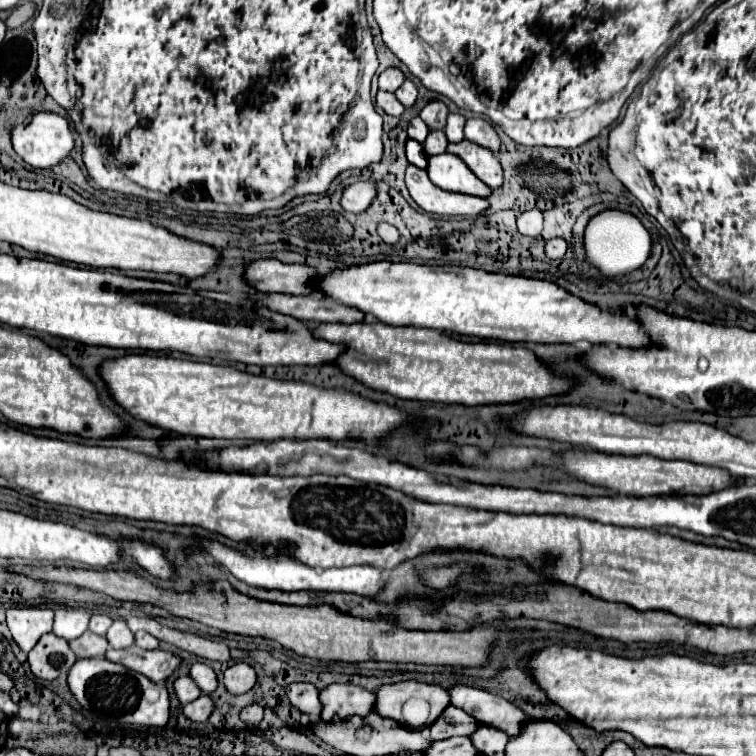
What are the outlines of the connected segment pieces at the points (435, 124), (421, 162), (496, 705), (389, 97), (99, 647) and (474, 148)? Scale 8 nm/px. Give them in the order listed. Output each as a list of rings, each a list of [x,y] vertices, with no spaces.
[[[440,100],[428,102],[420,112],[420,118],[426,122],[430,130],[444,130],[446,116],[448,116],[448,108]]]
[[[408,140],[406,142],[406,154],[408,154],[410,164],[414,164],[418,168],[426,168],[428,166],[428,156],[424,154],[422,144],[418,144],[416,140]]]
[[[458,684],[450,690],[450,698],[454,706],[472,714],[480,724],[502,730],[510,738],[520,734],[520,730],[528,722],[532,722],[532,716],[522,712],[518,706],[508,702],[506,698],[480,688]]]
[[[380,90],[378,96],[376,96],[376,102],[378,102],[378,106],[380,106],[386,114],[390,114],[390,116],[400,116],[400,114],[404,112],[404,106],[398,102],[398,98],[396,98],[392,92]]]
[[[86,632],[80,638],[70,642],[70,648],[76,652],[78,658],[92,658],[92,656],[104,656],[108,650],[108,640],[104,636],[98,636],[94,632]]]
[[[462,140],[458,144],[448,144],[448,152],[450,154],[456,154],[458,158],[462,158],[464,164],[484,184],[488,184],[492,190],[496,190],[496,188],[502,186],[504,172],[502,172],[502,166],[500,166],[498,158],[490,150],[478,146],[474,142],[470,142],[470,140]]]

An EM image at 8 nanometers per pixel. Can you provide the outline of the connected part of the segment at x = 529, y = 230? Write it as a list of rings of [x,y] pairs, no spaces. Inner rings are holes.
[[[540,210],[522,212],[522,214],[518,216],[518,230],[520,230],[520,234],[524,234],[524,236],[538,238],[540,232],[542,232],[542,212],[540,212]]]

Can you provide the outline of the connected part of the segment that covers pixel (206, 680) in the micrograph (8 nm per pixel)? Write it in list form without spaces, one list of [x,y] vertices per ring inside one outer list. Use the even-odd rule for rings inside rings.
[[[192,664],[192,670],[190,670],[190,678],[200,686],[200,690],[204,694],[210,694],[218,688],[218,678],[214,674],[214,670],[208,666],[208,664]]]

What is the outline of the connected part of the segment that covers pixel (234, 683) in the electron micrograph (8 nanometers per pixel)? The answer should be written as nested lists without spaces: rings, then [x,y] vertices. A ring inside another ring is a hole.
[[[238,662],[224,672],[224,684],[232,694],[244,694],[256,684],[256,672],[250,664]]]

